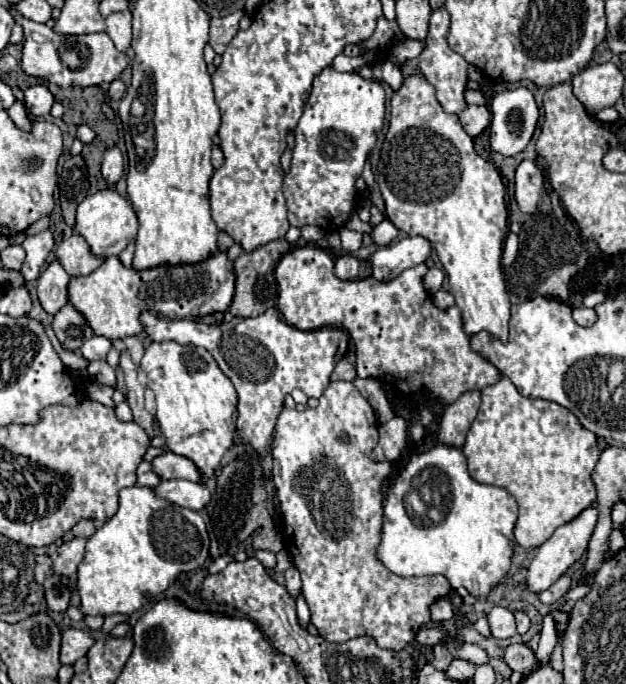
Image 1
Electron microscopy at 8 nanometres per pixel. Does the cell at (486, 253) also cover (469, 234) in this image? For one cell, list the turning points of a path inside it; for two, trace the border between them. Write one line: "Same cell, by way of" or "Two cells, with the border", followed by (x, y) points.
Same cell, by way of (487, 249)

